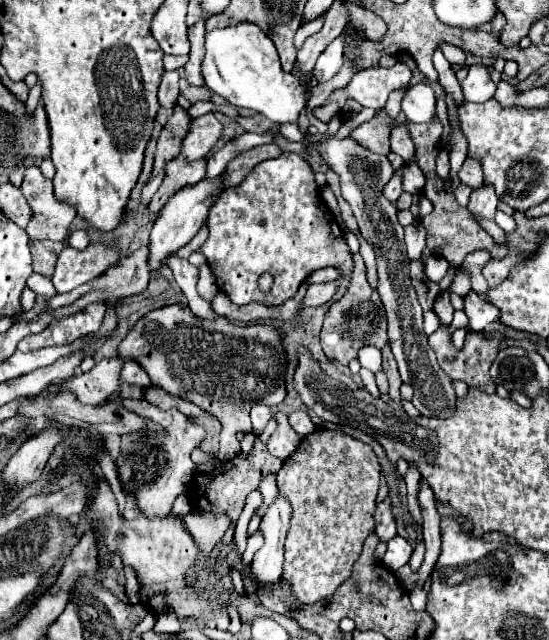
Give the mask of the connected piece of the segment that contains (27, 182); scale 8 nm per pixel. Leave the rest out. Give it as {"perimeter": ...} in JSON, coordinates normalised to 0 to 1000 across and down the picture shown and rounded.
{"perimeter":[[[67,258],[49,261],[38,298],[60,327],[60,345],[46,358],[53,377],[118,377],[140,330],[100,311],[93,280],[78,277]]]}

